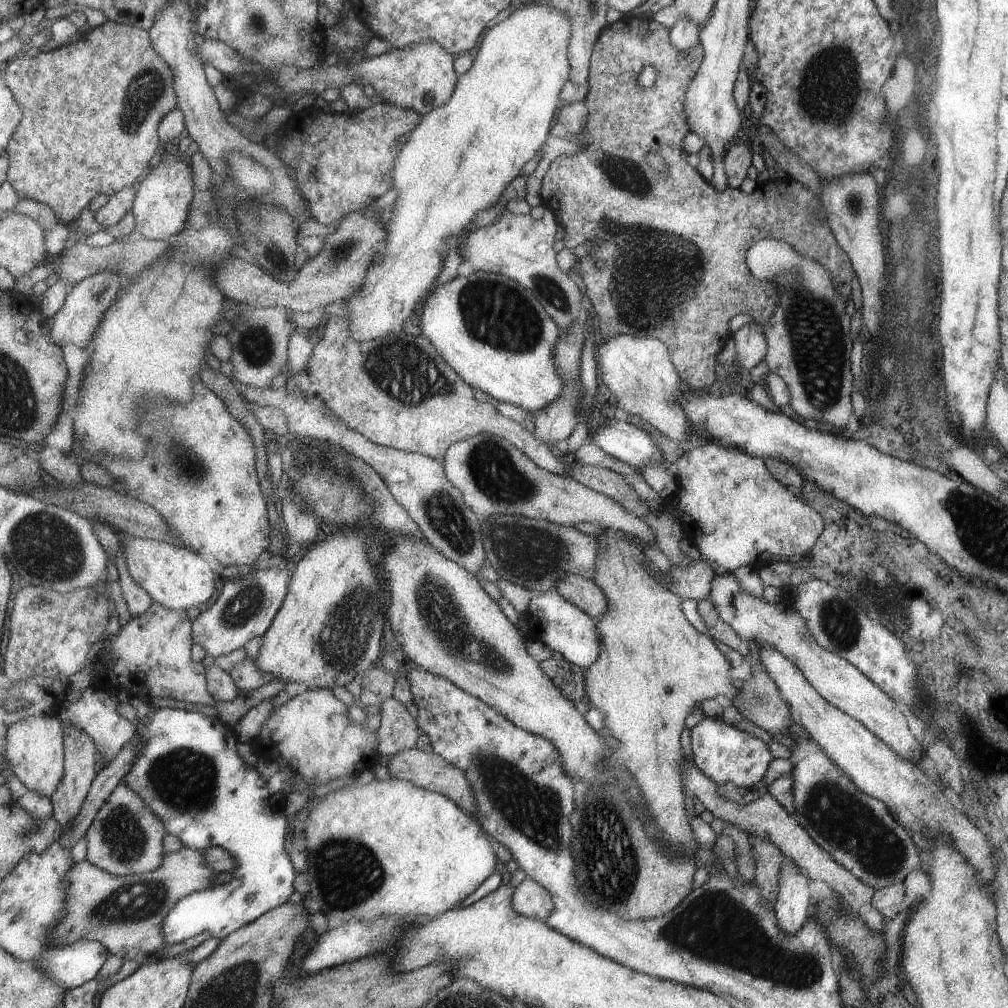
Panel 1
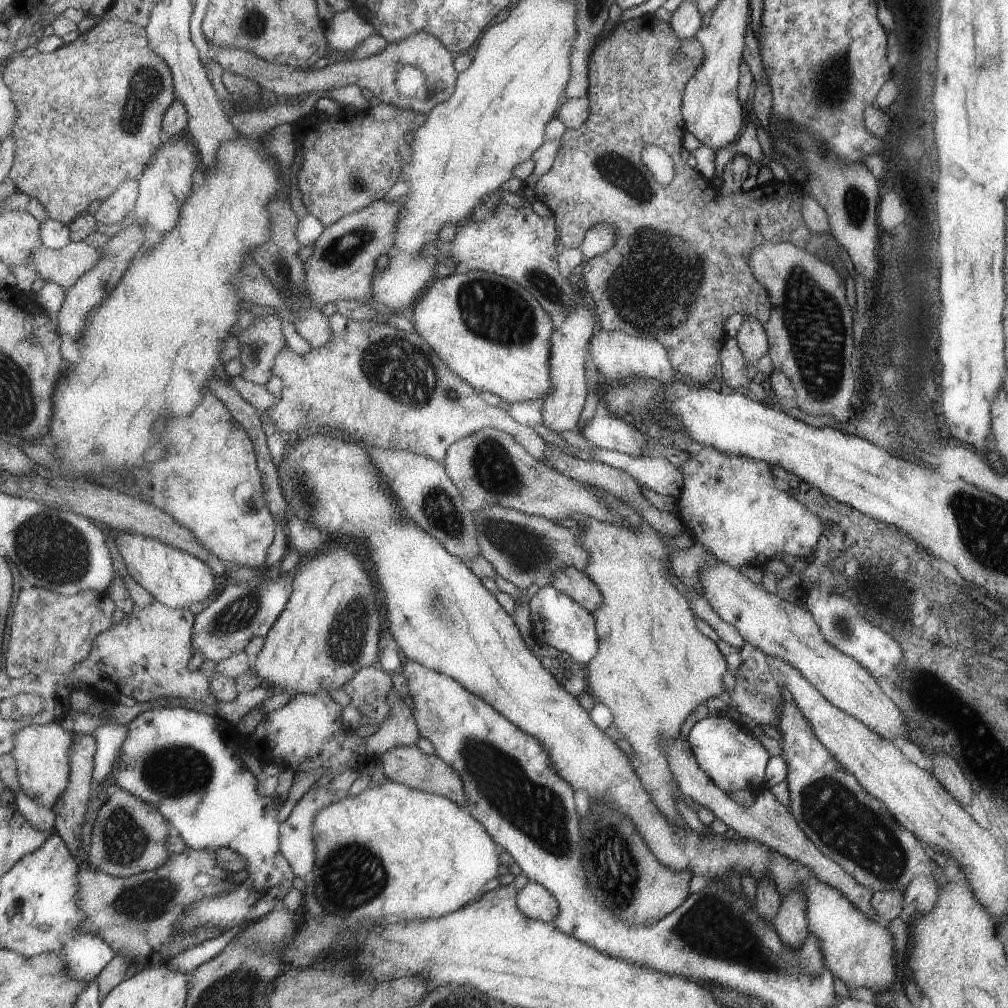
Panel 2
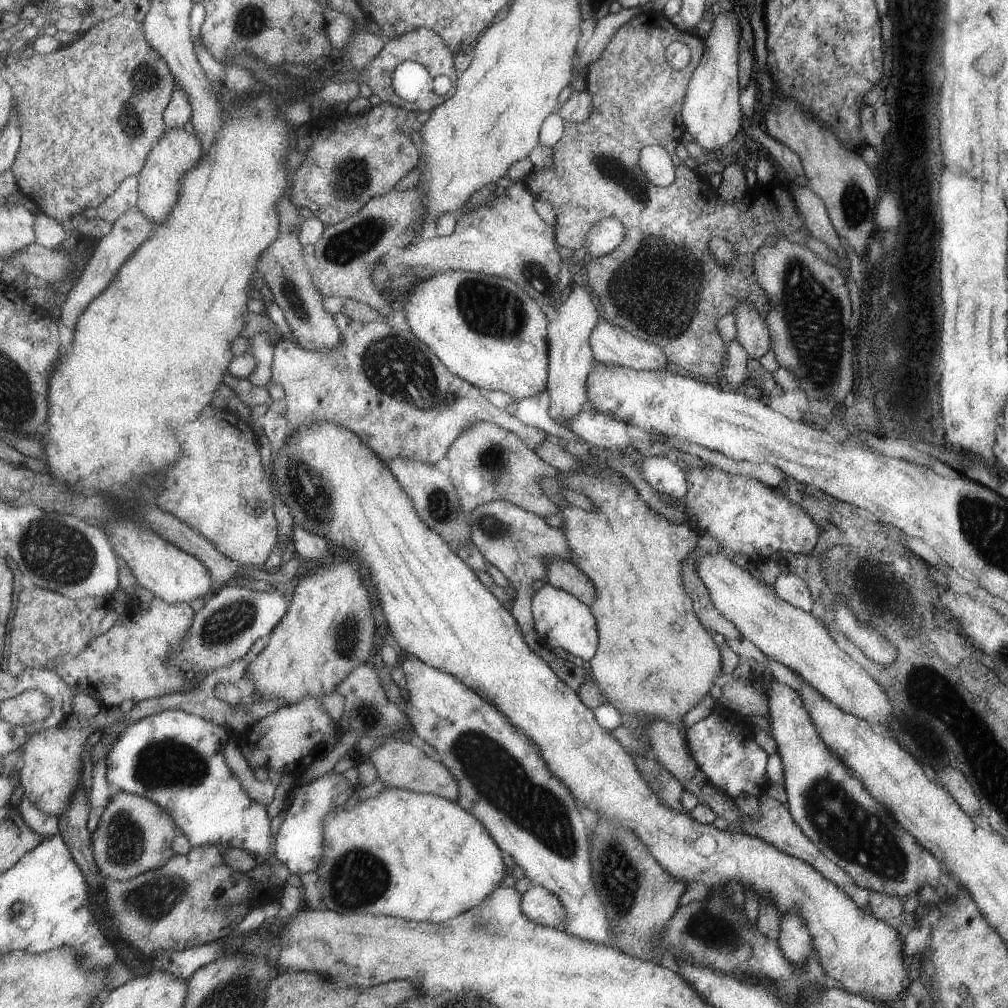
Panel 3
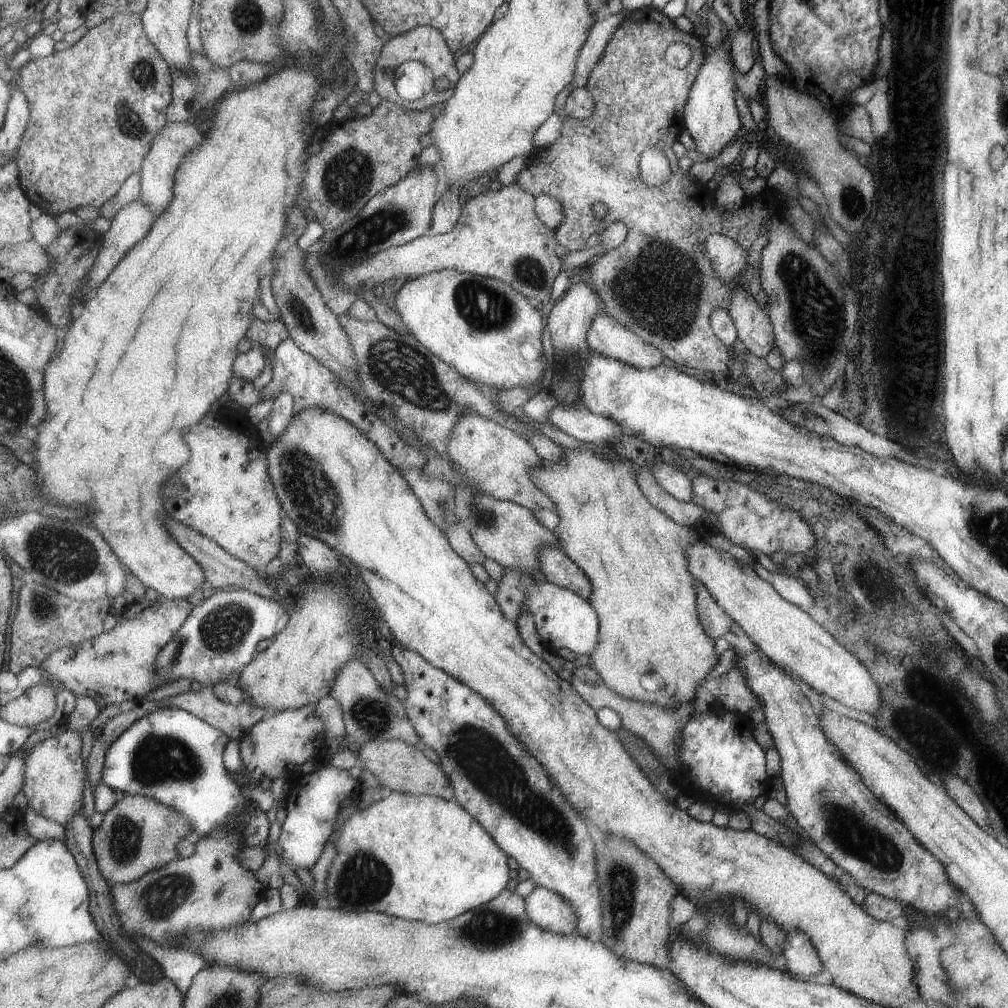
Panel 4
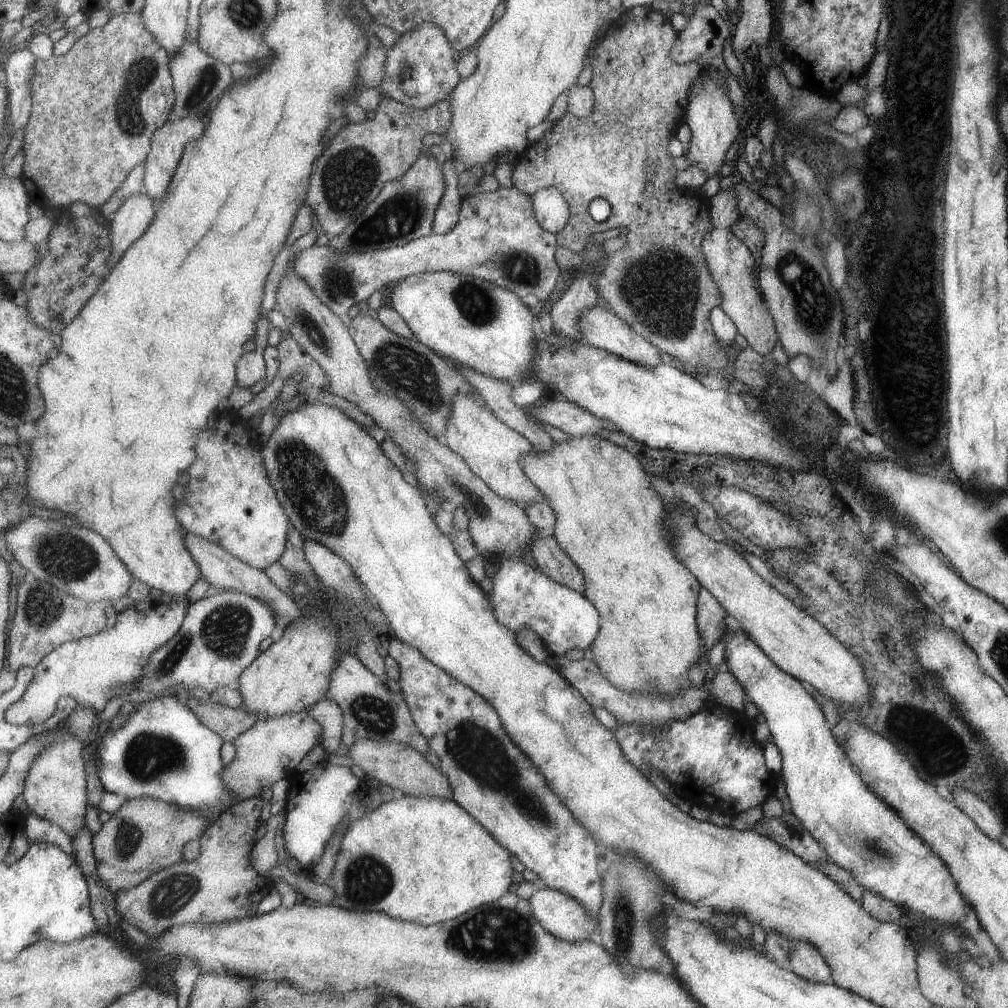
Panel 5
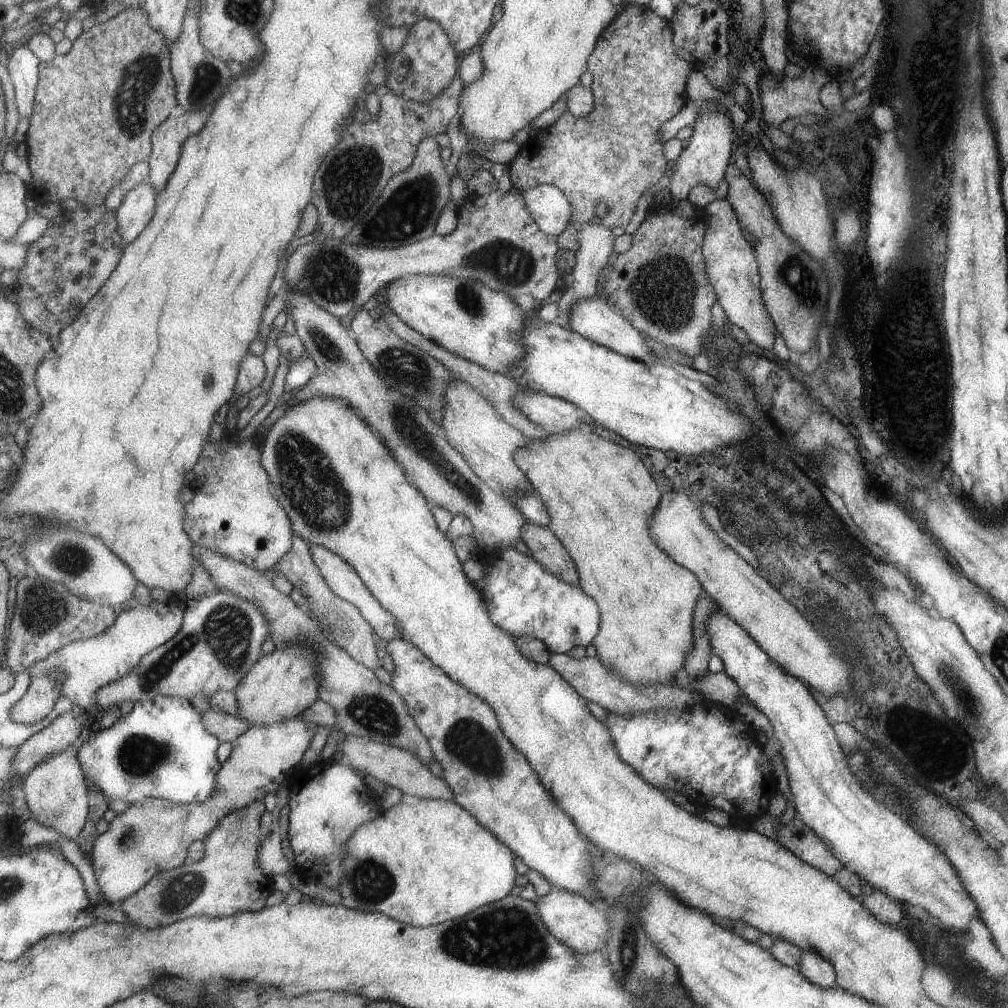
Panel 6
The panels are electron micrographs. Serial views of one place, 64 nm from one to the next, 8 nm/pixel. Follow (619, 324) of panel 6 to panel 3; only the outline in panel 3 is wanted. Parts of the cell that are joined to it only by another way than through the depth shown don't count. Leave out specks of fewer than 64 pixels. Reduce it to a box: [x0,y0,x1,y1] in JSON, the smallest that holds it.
[589,320,667,372]

